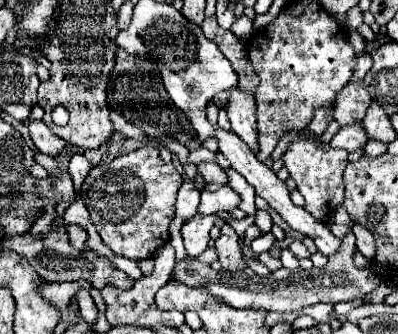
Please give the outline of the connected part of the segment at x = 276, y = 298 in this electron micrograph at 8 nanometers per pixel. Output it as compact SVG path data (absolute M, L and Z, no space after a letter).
M352 232L344 238L346 246L338 250L336 256L330 256L330 262L326 268L312 268L312 270L298 270L290 272L286 268L280 268L272 272L270 276L248 276L246 272L228 272L228 270L212 270L210 264L200 262L198 258L182 258L176 262L172 278L176 282L182 282L190 288L206 288L214 298L226 302L232 308L264 308L268 312L300 312L304 306L318 304L318 302L362 302L364 294L370 294L378 284L380 278L370 272L368 268L356 268L350 250L354 248L354 236Z

